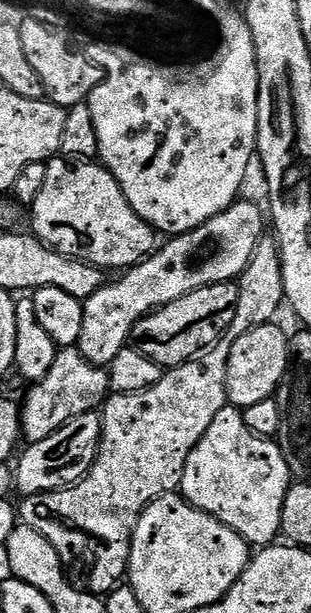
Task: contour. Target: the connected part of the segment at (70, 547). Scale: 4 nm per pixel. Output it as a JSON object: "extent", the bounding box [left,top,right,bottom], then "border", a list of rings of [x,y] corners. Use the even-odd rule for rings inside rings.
{"extent":[17,235,285,597],"border":[[[264,235],[257,243],[256,253],[246,266],[244,273],[237,280],[238,295],[236,315],[228,325],[228,329],[201,355],[181,363],[178,367],[169,368],[156,385],[144,389],[140,393],[127,395],[111,394],[101,408],[102,444],[98,446],[96,461],[90,471],[77,483],[62,488],[60,491],[45,491],[39,495],[28,495],[21,500],[17,508],[21,526],[36,529],[36,533],[44,533],[48,541],[52,541],[52,549],[62,559],[63,564],[71,565],[79,559],[82,563],[94,563],[86,575],[85,590],[99,597],[109,596],[115,587],[123,582],[126,566],[130,560],[130,542],[138,519],[154,499],[161,495],[177,492],[182,486],[184,465],[192,453],[192,449],[204,437],[208,425],[216,418],[216,413],[228,405],[226,397],[226,374],[228,373],[228,357],[232,345],[244,333],[254,327],[275,320],[276,313],[285,300],[283,289],[282,259],[279,256],[277,240],[273,236]]]}

